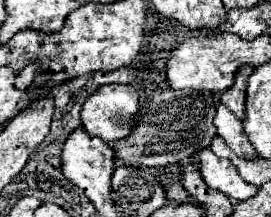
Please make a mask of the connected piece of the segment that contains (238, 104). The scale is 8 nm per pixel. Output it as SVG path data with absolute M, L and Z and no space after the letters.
M252 66L240 68L238 74L236 74L236 80L234 80L234 84L232 84L232 88L228 88L228 90L220 96L222 104L224 104L232 114L236 114L236 118L240 118L240 120L244 120L246 86L248 86L248 78L250 78L252 72L254 72Z

